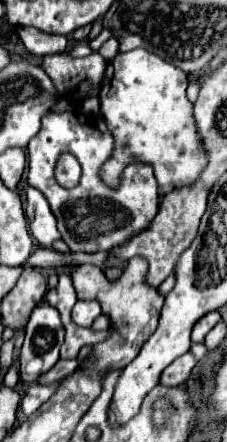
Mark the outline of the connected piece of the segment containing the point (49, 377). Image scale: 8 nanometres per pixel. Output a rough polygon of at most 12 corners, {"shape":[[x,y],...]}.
{"shape":[[77,359],[59,360],[42,375],[39,384],[50,385],[73,373]]}

